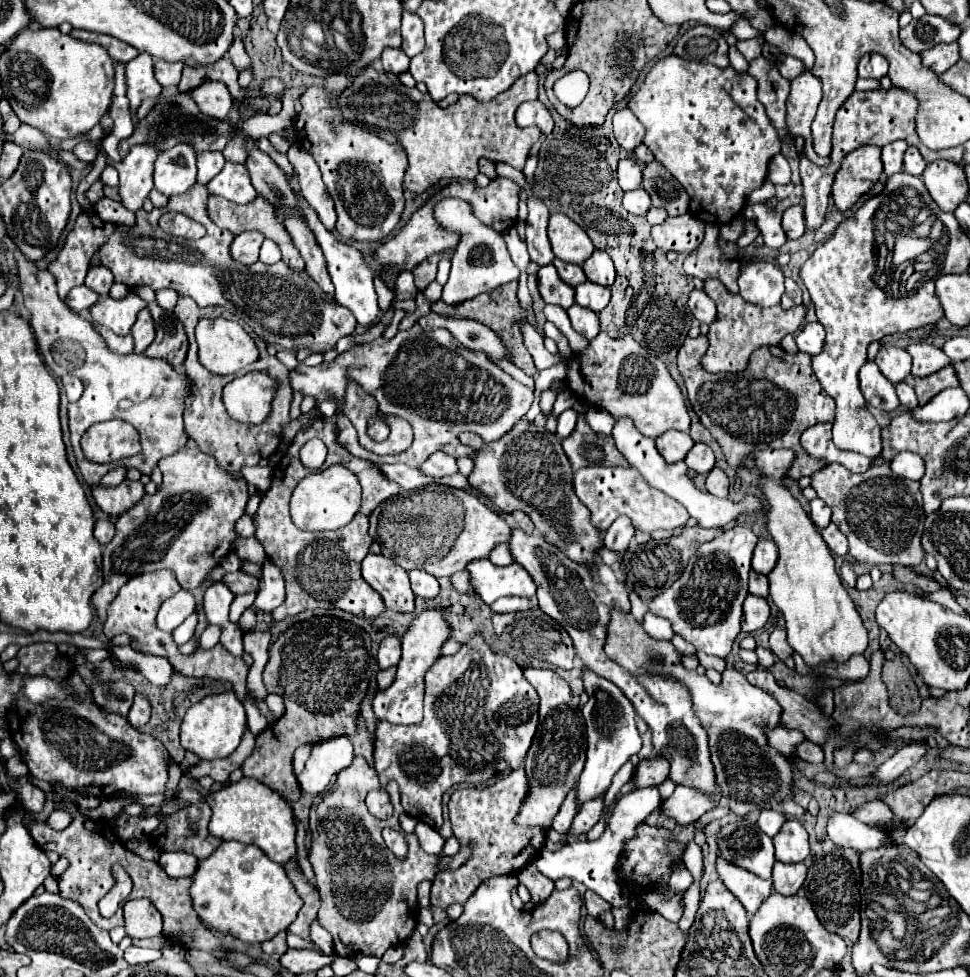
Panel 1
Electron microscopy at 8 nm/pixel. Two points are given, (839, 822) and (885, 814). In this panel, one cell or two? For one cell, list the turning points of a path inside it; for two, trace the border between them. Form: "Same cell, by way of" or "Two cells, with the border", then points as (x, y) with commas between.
Two cells, with the border (851, 814), (862, 823), (879, 826), (881, 828)

